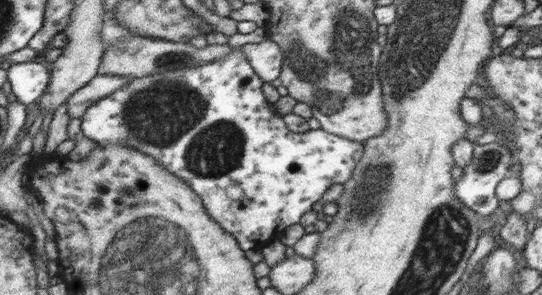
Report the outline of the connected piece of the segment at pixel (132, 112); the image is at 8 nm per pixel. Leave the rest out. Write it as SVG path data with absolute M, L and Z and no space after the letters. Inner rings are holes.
M232 48L228 54L214 59L212 62L206 62L205 65L187 69L172 69L128 81L116 92L98 99L84 110L84 114L79 117L80 131L86 139L90 139L97 145L126 145L144 155L150 155L162 169L170 171L174 177L180 177L199 195L207 217L220 225L226 233L232 235L240 249L244 251L268 249L268 245L272 245L272 241L280 240L280 237L284 236L285 229L292 229L292 225L300 225L300 221L304 221L304 217L308 217L308 213L312 213L312 209L316 209L316 205L320 205L320 201L324 201L324 197L328 197L328 189L332 189L332 185L336 185L336 183L344 185L346 180L351 179L352 172L355 171L356 164L360 162L363 155L363 143L336 137L320 128L309 129L302 133L290 131L284 125L284 113L280 113L280 109L276 109L276 101L266 101L264 94L260 93L260 85L262 85L262 79L249 65L246 54L238 48Z

